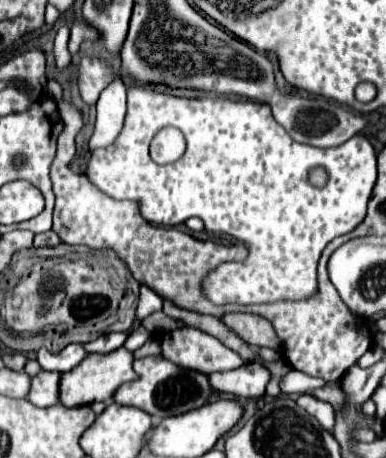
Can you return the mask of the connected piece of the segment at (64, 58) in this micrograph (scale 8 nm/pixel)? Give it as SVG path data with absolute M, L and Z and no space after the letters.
M63 25L55 37L55 65L59 72L67 67L71 61L71 55L67 51L67 43L69 43L69 27Z

